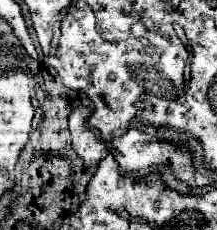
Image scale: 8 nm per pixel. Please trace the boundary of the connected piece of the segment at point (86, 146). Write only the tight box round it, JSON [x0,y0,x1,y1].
[69,108,109,166]

